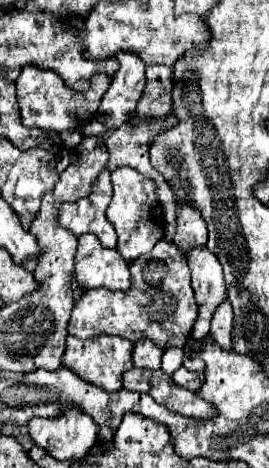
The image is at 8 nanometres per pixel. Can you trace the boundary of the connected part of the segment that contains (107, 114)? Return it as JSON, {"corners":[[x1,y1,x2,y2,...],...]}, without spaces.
{"corners":[[117,51,115,59,121,63,121,69,99,107,99,121,111,129,129,121,129,109,137,107,145,89,145,63,135,53,123,51]]}

